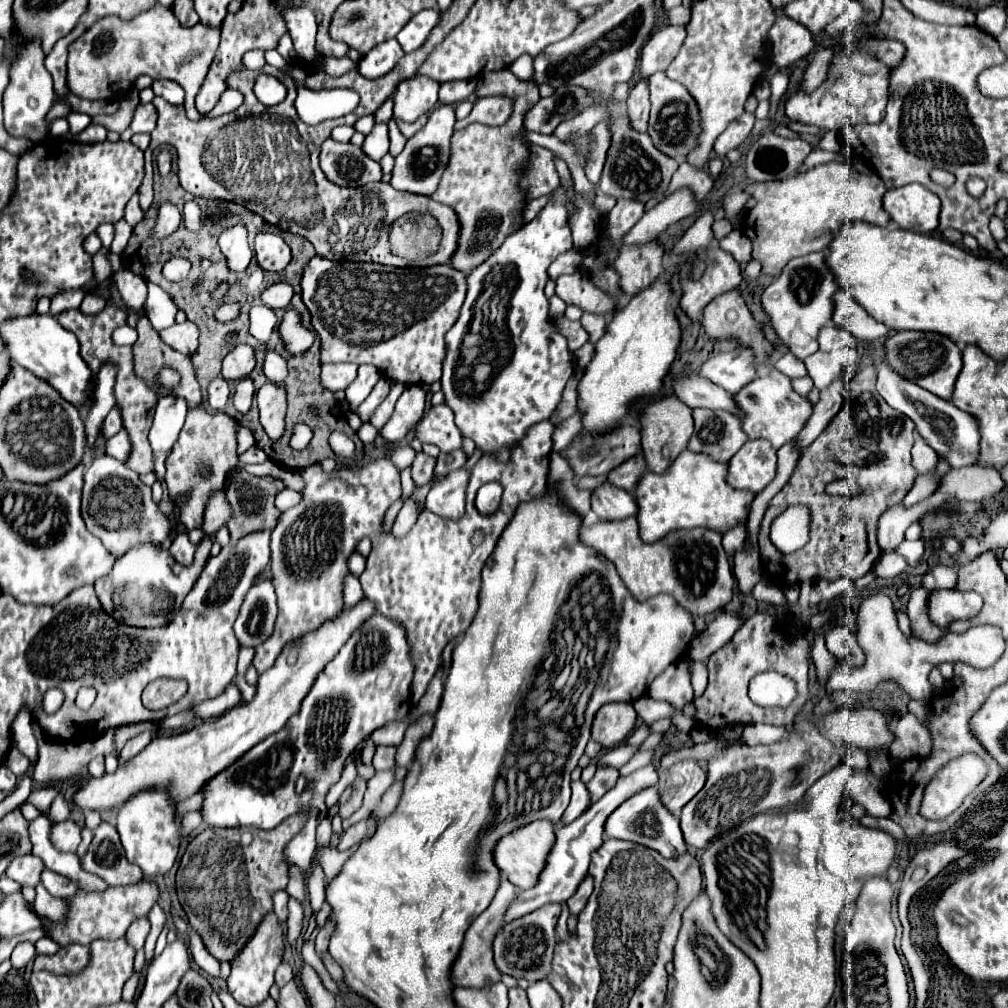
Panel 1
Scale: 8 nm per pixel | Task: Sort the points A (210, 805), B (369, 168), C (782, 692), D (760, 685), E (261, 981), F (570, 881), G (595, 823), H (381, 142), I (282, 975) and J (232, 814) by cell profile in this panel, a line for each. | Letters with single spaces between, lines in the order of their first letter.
A J
B
C D
E
F G
H
I

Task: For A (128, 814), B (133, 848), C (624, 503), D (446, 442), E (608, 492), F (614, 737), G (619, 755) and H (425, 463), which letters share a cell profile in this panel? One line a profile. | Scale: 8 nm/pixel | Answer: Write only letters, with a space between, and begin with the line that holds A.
A B
C E
D
F
G
H

